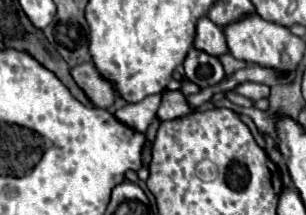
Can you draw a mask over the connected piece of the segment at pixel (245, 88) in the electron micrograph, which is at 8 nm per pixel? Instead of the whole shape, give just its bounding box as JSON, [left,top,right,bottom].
[232,83,270,99]

